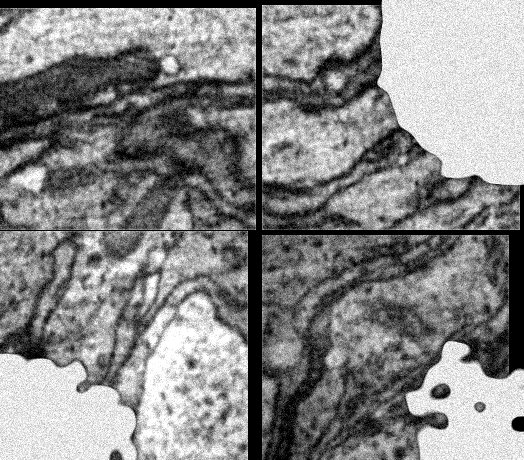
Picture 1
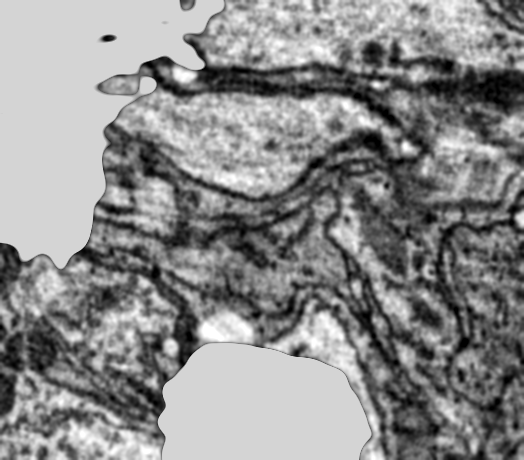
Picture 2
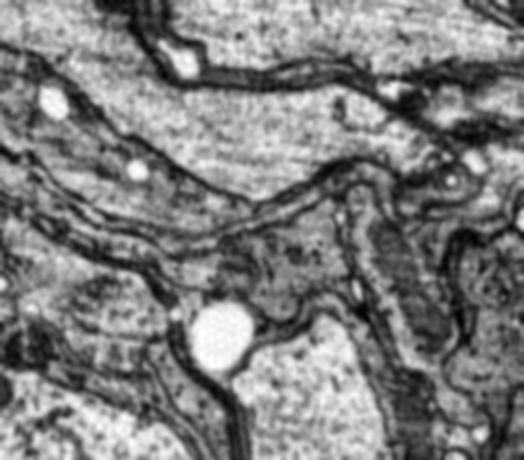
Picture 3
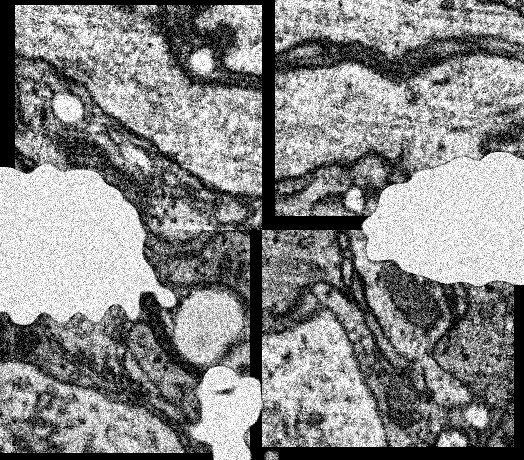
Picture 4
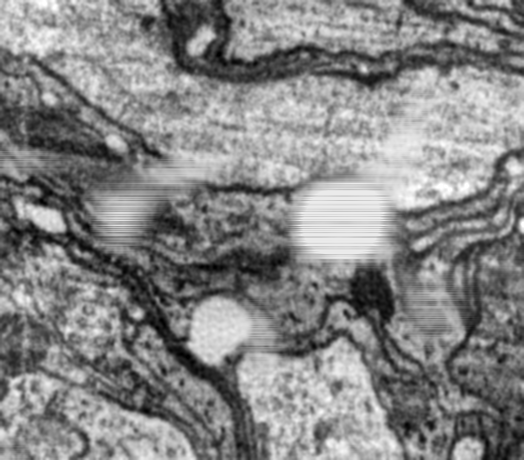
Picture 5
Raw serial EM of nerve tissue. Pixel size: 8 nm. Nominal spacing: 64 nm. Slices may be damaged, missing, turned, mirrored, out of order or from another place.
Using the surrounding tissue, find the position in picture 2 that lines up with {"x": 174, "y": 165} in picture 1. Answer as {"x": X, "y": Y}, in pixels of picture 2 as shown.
{"x": 342, "y": 157}

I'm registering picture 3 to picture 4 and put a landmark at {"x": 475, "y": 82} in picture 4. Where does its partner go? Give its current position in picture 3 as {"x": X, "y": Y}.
{"x": 462, "y": 97}

